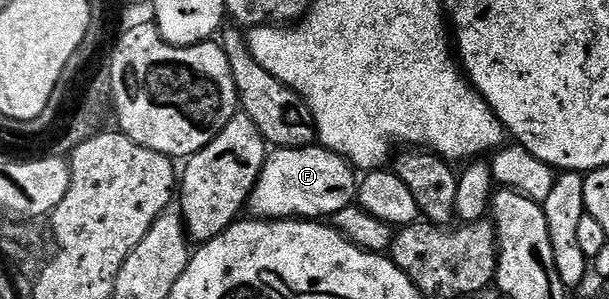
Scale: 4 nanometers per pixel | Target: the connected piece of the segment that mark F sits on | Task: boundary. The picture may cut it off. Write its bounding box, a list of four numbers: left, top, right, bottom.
[248,143,360,221]

